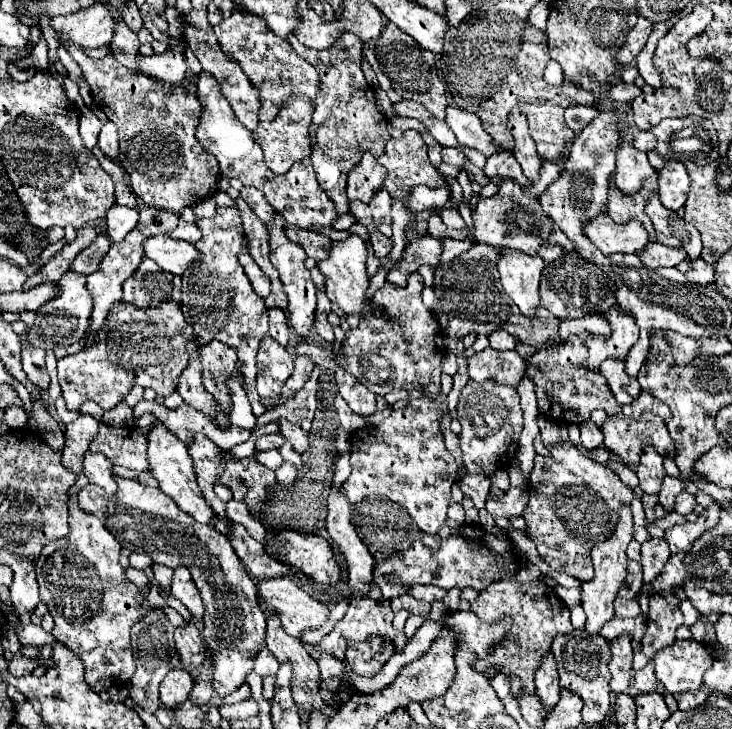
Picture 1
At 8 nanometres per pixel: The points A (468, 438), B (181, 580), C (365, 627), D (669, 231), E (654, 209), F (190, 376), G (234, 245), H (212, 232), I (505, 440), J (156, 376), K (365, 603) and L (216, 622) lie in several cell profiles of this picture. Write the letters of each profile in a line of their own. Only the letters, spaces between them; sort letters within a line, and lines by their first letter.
A I
B
C K
D E
F
G H
J
L

